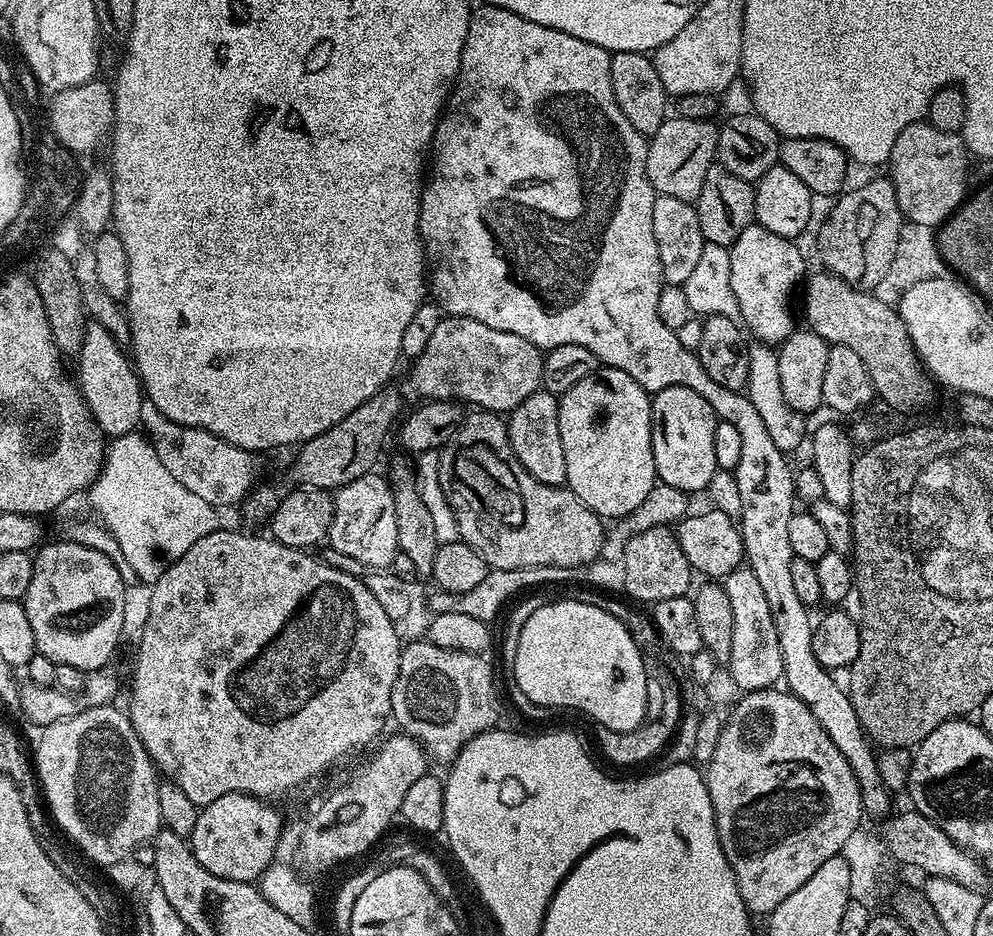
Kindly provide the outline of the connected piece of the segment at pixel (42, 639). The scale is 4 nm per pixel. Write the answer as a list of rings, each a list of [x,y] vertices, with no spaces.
[[[62,538],[57,544],[47,544],[35,553],[32,562],[34,578],[30,578],[30,590],[26,590],[22,601],[26,618],[30,618],[30,626],[34,626],[36,651],[56,665],[74,666],[85,674],[107,668],[113,663],[112,655],[115,654],[116,647],[120,644],[120,635],[124,632],[124,576],[106,554],[76,544],[72,539]]]

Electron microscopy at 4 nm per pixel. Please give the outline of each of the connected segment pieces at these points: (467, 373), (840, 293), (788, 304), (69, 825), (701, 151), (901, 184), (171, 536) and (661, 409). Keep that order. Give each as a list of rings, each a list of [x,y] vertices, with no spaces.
[[[445,315],[438,322],[430,342],[426,342],[426,350],[411,361],[412,369],[404,376],[401,393],[393,386],[385,387],[362,402],[358,410],[346,414],[342,422],[299,445],[297,452],[300,453],[292,469],[281,480],[257,483],[244,497],[242,509],[245,518],[252,524],[267,525],[274,510],[278,510],[278,506],[282,506],[285,498],[296,488],[335,490],[354,482],[354,478],[369,475],[375,469],[372,467],[384,448],[384,439],[392,423],[394,428],[405,411],[404,396],[408,400],[416,400],[412,402],[451,400],[464,406],[479,406],[486,412],[510,414],[541,387],[544,357],[545,353],[536,348],[534,342],[526,342],[526,338],[519,334],[494,330],[483,322],[474,322],[474,318]]]
[[[827,270],[819,271],[813,276],[811,273],[807,277],[808,289],[804,292],[804,316],[808,319],[807,327],[810,331],[821,336],[829,346],[841,344],[846,346],[846,350],[854,350],[854,354],[858,354],[858,358],[862,358],[862,366],[866,366],[866,370],[870,374],[875,395],[879,399],[881,396],[890,407],[926,407],[935,398],[938,388],[932,377],[924,371],[924,365],[921,364],[920,357],[914,350],[899,311],[893,305],[880,302],[871,291],[854,288]]]
[[[753,222],[749,228],[742,230],[730,249],[730,286],[734,286],[734,298],[738,298],[740,316],[748,319],[752,332],[757,341],[768,346],[779,346],[784,343],[787,336],[794,331],[792,325],[792,291],[796,283],[803,281],[806,276],[804,272],[806,257],[799,252],[795,240],[787,240],[770,230],[766,230],[761,224]]]
[[[116,706],[85,707],[83,710],[77,710],[70,718],[43,725],[39,732],[40,741],[36,744],[36,756],[34,752],[34,771],[46,801],[47,811],[55,827],[68,840],[72,839],[89,856],[84,855],[93,865],[123,865],[123,860],[127,856],[129,859],[138,846],[155,839],[163,825],[161,807],[158,805],[158,772],[146,754],[134,726],[121,709],[119,712]]]
[[[668,118],[647,141],[646,174],[650,178],[652,188],[661,196],[690,200],[695,202],[702,190],[702,182],[706,182],[706,170],[714,166],[716,160],[716,134],[718,128],[712,120],[681,120]]]
[[[927,122],[906,126],[906,130],[898,134],[886,165],[887,171],[892,171],[890,179],[901,217],[910,223],[930,226],[935,230],[940,228],[966,199],[969,191],[968,160],[970,153],[963,135],[938,130]]]
[[[139,431],[128,432],[124,436],[117,436],[107,445],[104,454],[104,464],[100,467],[100,473],[96,475],[96,481],[87,489],[86,497],[92,503],[92,508],[97,512],[99,523],[107,528],[108,532],[117,539],[122,548],[123,557],[129,563],[129,570],[137,575],[138,581],[151,586],[198,538],[206,538],[206,534],[217,531],[216,505],[205,502],[198,494],[193,494],[177,482],[166,471],[166,466],[158,459],[152,441],[147,435]]]
[[[670,386],[655,393],[651,402],[652,449],[659,483],[677,487],[687,494],[703,493],[717,471],[714,430],[718,421],[710,402],[686,386]]]

